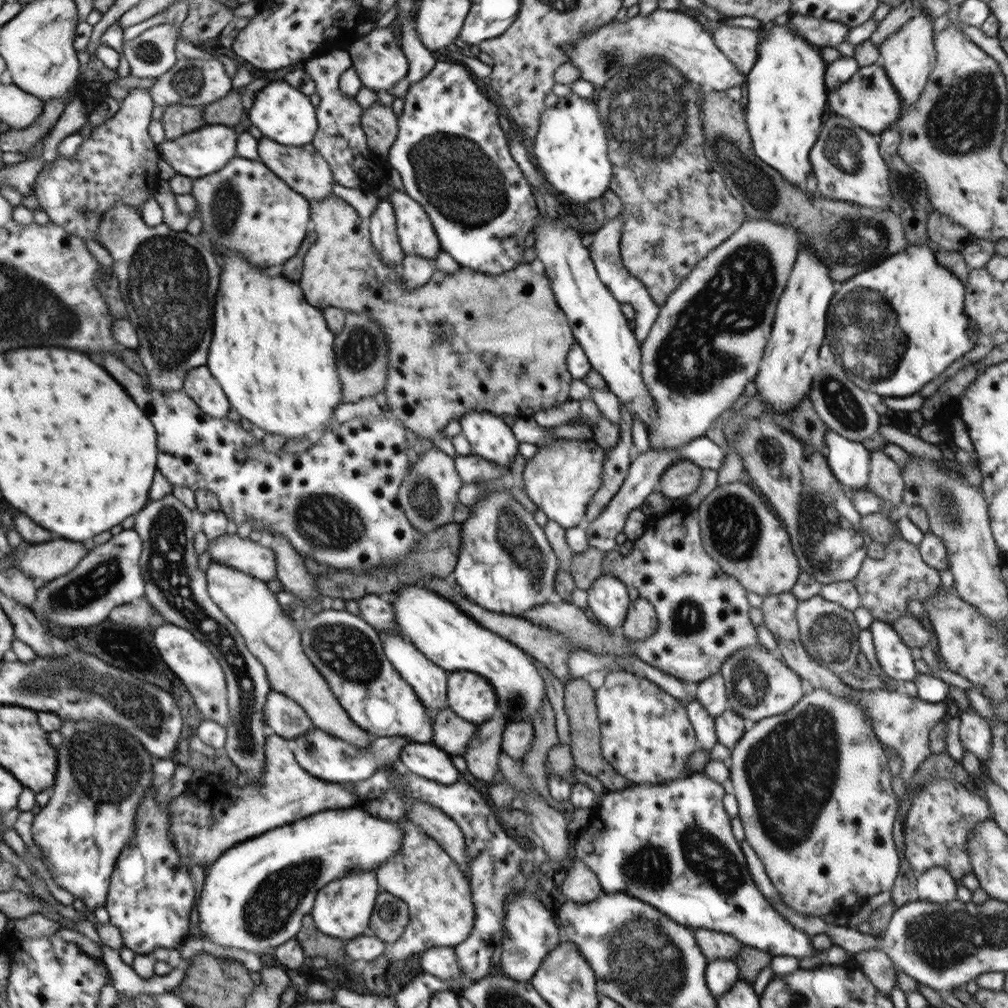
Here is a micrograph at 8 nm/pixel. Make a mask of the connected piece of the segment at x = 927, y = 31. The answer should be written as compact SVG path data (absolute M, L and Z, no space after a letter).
M917 12L910 16L902 28L887 36L886 40L877 46L881 56L880 64L884 67L892 86L900 95L903 112L918 102L920 93L924 90L934 68L936 53L933 37L933 18L927 13Z

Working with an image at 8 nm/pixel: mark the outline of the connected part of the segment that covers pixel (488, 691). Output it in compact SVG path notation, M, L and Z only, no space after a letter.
M452 670L448 676L448 706L459 717L480 725L498 714L499 700L487 678L468 670Z

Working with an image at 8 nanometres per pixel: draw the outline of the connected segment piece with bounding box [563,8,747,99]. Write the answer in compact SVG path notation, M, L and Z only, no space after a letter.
M658 8L648 16L638 14L632 18L625 17L623 21L616 21L616 23L609 22L590 34L581 34L579 38L571 39L571 42L565 46L563 51L567 52L567 62L571 62L579 68L582 73L580 79L595 84L593 99L598 98L601 86L605 85L605 82L608 82L612 75L615 75L622 68L634 66L634 63L641 61L641 58L657 58L669 62L691 83L700 84L703 87L703 92L727 91L728 88L733 86L742 87L747 79L747 75L740 73L735 64L715 45L712 29L708 24L686 15L682 9L674 11Z

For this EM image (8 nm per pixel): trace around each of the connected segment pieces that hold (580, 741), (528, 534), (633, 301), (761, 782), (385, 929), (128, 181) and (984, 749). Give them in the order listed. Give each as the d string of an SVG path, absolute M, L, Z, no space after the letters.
M569 678L565 685L565 709L569 718L569 729L571 732L571 754L573 762L580 768L600 780L606 791L622 791L633 784L618 774L618 771L604 758L601 751L600 723L597 715L595 701L595 690L590 687L588 681L580 678Z
M486 493L470 507L470 515L461 523L461 546L451 579L463 588L467 598L489 611L522 618L523 612L548 603L555 591L555 578L560 569L559 560L548 542L544 527L535 519L529 507L510 493Z
M621 215L607 222L600 222L594 228L594 239L588 249L589 255L595 264L597 275L610 289L613 298L616 299L620 305L630 304L630 306L634 308L634 311L636 311L636 316L634 318L636 321L636 330L634 331L634 335L636 341L638 341L638 344L641 346L648 337L651 327L659 316L659 307L653 302L644 283L640 282L635 276L632 276L623 265L621 252L619 251L622 227L623 222Z
M849 686L849 692L845 696L832 694L825 688L816 688L812 693L804 695L788 712L777 714L770 718L763 718L749 730L732 749L731 760L728 764L730 777L728 789L732 791L738 800L740 821L746 834L746 843L754 850L764 865L768 878L777 888L778 894L784 905L790 910L804 914L804 916L827 915L832 908L840 907L842 902L834 898L844 898L844 890L860 894L860 896L872 896L878 893L891 891L894 881L898 876L901 865L898 850L894 844L893 824L899 807L898 799L892 789L892 773L888 767L888 759L882 749L882 742L869 726L861 704L859 694L862 690L853 689Z
M384 891L377 896L370 918L370 929L374 931L376 937L389 946L402 936L409 922L408 916L408 905Z
M130 88L120 104L118 112L109 121L95 127L90 137L83 140L83 144L70 158L56 157L54 161L46 161L44 168L35 178L35 196L41 209L50 217L52 223L63 226L81 239L97 241L95 234L100 230L103 214L118 203L133 206L141 214L145 200L154 197L163 183L158 166L161 154L157 151L158 144L149 134L155 107L150 92Z
M972 708L960 713L959 737L965 750L974 753L982 763L989 760L992 748L991 726Z

